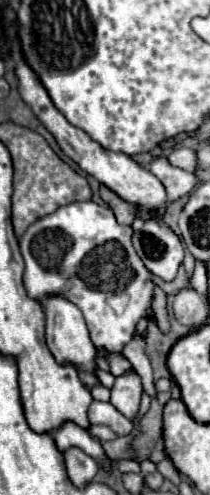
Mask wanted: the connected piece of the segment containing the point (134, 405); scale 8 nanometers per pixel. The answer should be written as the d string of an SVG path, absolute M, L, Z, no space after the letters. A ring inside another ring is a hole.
M130 370L114 378L110 402L130 420L134 420L142 396L142 378L136 370Z

